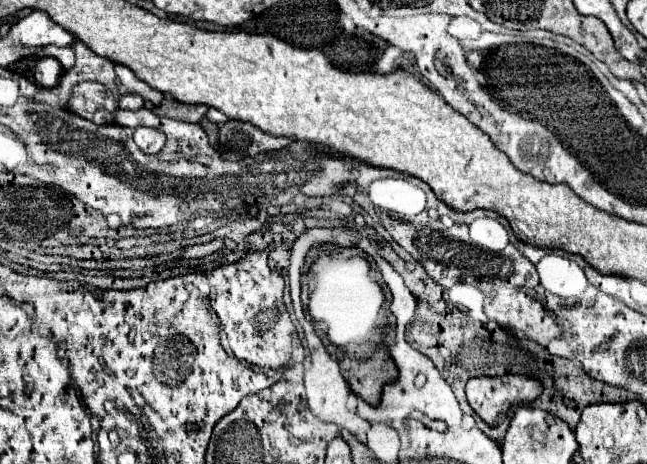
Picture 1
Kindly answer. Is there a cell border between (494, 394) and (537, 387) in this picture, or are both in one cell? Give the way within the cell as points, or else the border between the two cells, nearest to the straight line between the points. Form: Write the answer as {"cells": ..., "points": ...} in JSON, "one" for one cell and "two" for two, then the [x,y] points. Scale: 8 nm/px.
{"cells":"one","points":[[513,397]]}

